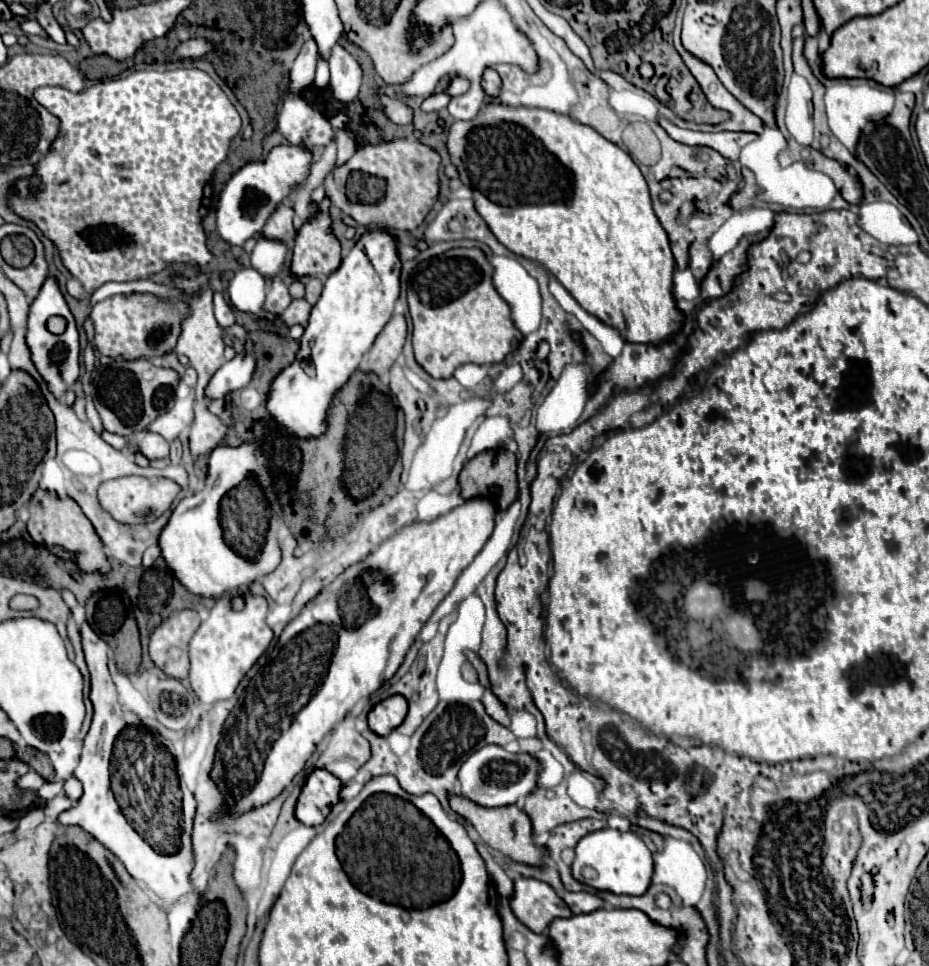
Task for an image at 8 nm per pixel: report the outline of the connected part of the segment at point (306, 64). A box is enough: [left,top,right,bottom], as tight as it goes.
[291,37,317,93]

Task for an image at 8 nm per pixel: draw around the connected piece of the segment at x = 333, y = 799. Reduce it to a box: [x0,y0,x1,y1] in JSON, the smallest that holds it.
[295,769,341,825]

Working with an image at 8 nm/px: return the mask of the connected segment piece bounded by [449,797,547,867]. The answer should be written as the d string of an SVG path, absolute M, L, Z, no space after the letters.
M451 797L451 807L455 813L459 813L461 817L469 819L473 823L473 827L479 831L481 841L485 841L493 851L517 861L517 863L525 863L531 867L543 867L545 865L545 847L535 845L533 841L533 827L531 827L531 819L529 815L525 815L517 805L509 805L509 807L497 807L497 809L487 809L487 807L479 807L473 801L465 799L465 797Z

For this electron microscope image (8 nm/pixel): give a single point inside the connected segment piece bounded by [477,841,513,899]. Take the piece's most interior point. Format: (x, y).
(504, 885)

